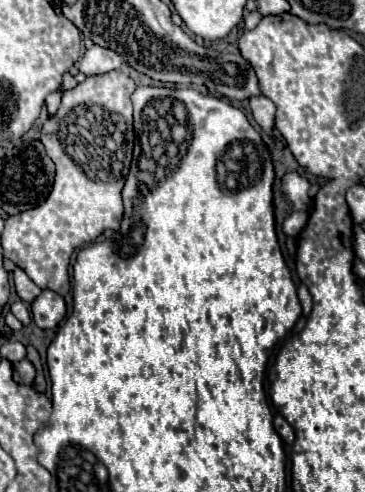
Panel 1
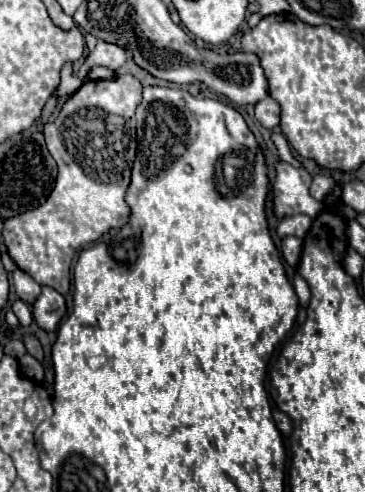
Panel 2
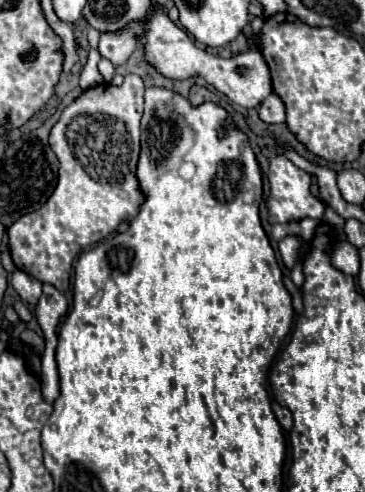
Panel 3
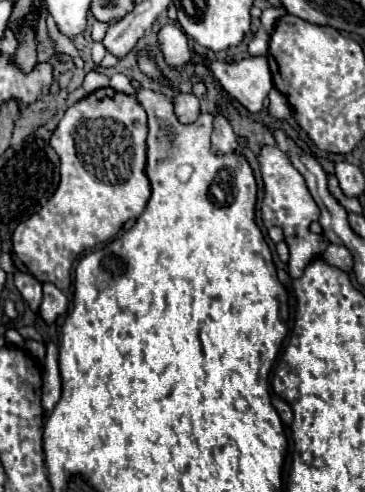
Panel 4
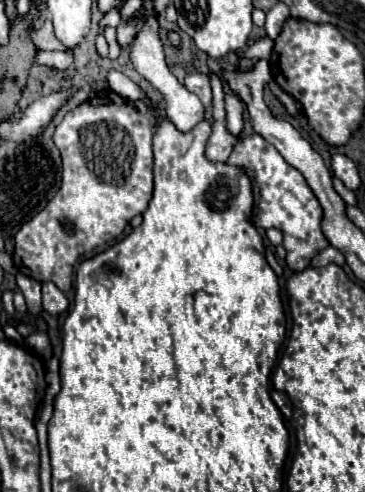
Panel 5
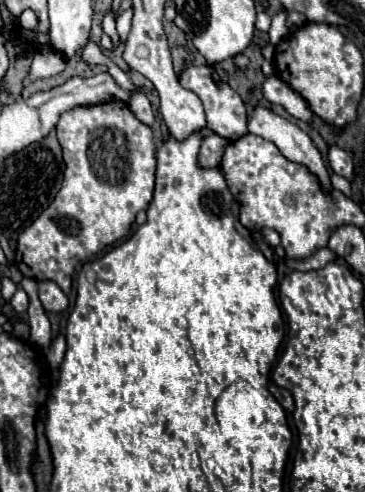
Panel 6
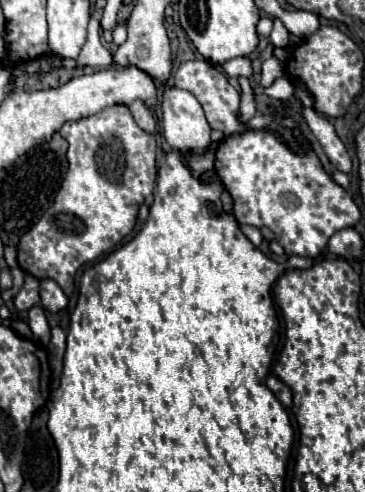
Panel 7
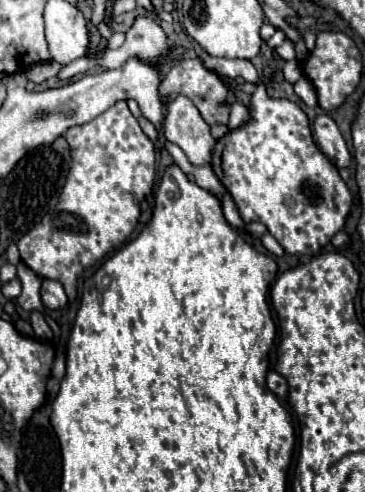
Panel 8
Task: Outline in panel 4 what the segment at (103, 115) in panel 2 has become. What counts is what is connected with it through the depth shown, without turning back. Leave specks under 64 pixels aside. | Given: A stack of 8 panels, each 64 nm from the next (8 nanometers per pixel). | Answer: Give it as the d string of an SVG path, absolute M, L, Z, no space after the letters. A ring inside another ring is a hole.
M98 90L98 92L88 94L84 100L76 102L74 106L70 106L70 108L66 110L64 118L58 122L58 128L54 130L52 140L50 140L52 148L58 152L58 156L60 160L62 160L58 190L54 192L54 196L48 200L48 204L46 204L40 212L36 212L36 214L32 214L28 220L20 222L20 224L16 226L16 230L14 230L14 234L12 234L12 258L14 258L18 270L24 270L24 272L36 276L36 280L40 280L40 282L52 282L52 284L56 284L56 288L60 288L60 290L66 292L66 290L70 288L70 284L72 284L72 280L70 280L72 260L70 260L70 258L80 256L82 252L94 248L96 244L104 244L104 242L112 240L112 238L122 230L122 226L124 226L126 220L138 218L138 216L144 212L146 202L148 202L148 198L150 198L150 182L148 182L148 176L146 176L146 152L148 152L146 136L148 136L146 112L144 112L144 108L140 106L140 102L138 102L134 96L128 96L128 94L120 94L120 92L112 92L112 90Z

